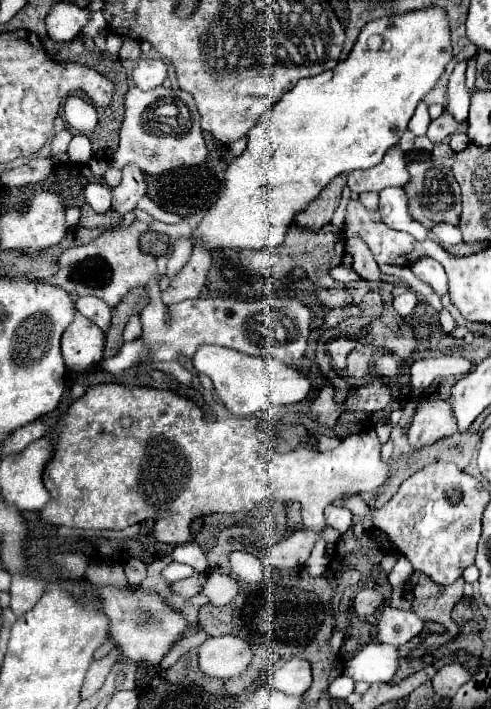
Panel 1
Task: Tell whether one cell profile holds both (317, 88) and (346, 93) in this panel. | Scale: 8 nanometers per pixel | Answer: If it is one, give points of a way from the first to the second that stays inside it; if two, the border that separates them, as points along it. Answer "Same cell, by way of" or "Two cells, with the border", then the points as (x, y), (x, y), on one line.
Same cell, by way of (328, 99)

